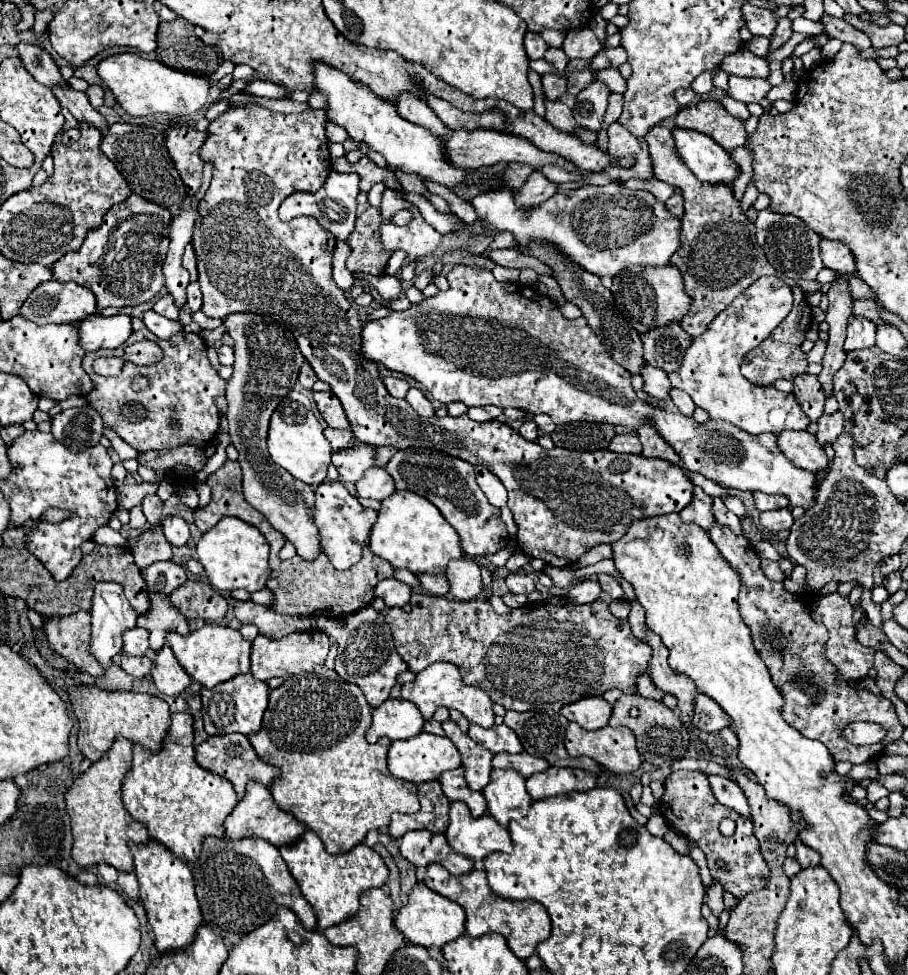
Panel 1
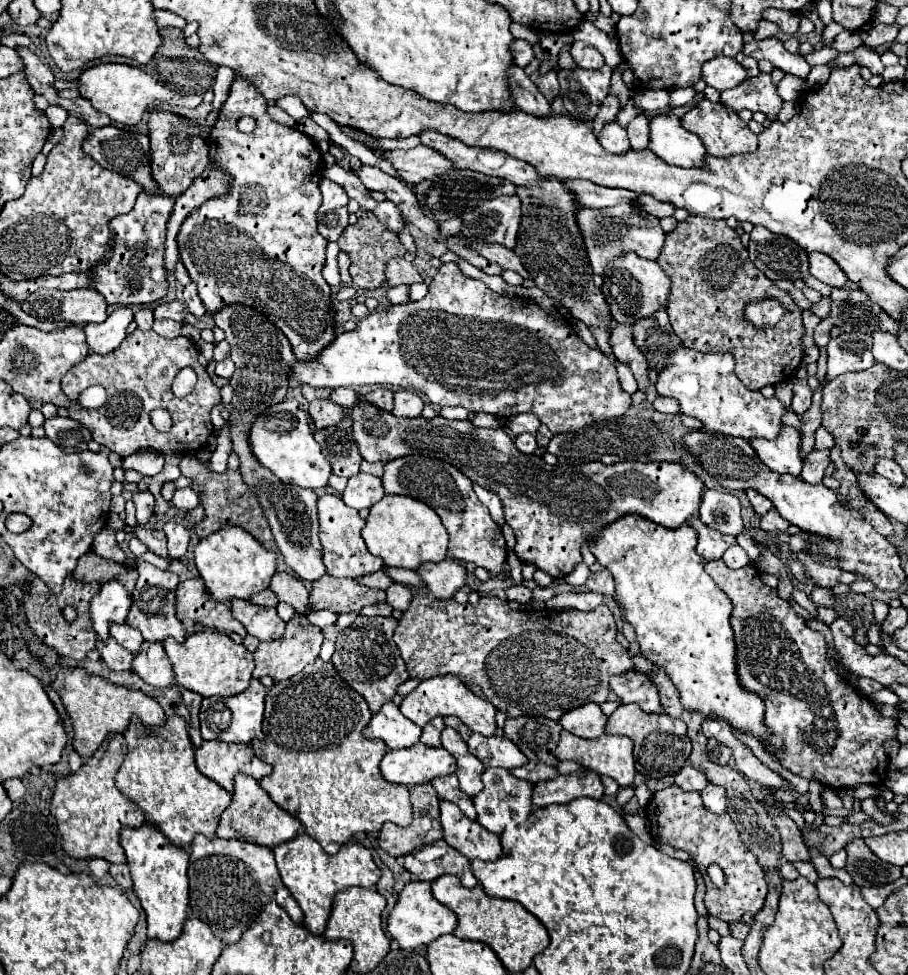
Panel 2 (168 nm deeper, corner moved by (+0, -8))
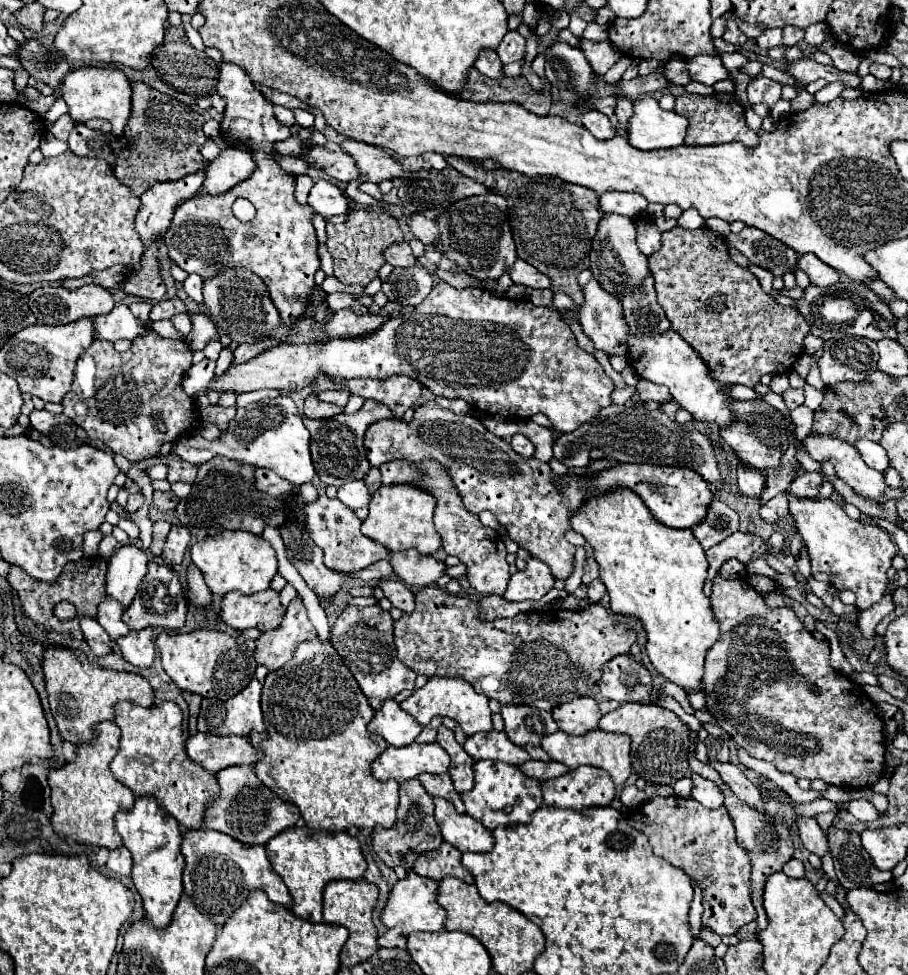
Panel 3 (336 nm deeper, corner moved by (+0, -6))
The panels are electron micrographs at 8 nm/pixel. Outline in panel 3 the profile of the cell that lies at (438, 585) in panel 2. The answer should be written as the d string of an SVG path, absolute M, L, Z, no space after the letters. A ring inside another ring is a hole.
M404 550L404 552L390 552L390 564L394 572L410 586L430 586L436 584L440 576L446 574L446 564L436 560L434 556L424 556L418 550Z

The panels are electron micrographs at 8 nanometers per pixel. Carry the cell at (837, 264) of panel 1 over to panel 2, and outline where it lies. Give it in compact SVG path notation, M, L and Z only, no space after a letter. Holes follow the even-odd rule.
M810 252L808 258L810 258L810 274L814 278L822 280L824 284L828 284L832 288L844 288L846 286L848 278L832 258L828 258L822 252Z

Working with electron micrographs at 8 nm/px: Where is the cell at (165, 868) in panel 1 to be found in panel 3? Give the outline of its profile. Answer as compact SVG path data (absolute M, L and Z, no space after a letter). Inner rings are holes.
M142 796L136 800L134 808L128 812L118 812L114 816L116 830L124 840L124 846L132 852L134 866L132 866L132 882L142 896L146 920L150 920L156 928L166 928L170 918L180 902L182 896L182 870L184 870L184 856L180 852L182 846L182 832L178 822L158 806L152 796Z

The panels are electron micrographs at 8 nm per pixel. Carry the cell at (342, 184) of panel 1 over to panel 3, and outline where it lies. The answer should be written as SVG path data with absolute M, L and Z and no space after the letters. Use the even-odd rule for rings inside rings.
M318 180L310 194L308 194L308 204L322 216L322 218L330 218L336 214L346 214L348 206L346 206L346 198L342 194L342 190L328 182L328 180Z

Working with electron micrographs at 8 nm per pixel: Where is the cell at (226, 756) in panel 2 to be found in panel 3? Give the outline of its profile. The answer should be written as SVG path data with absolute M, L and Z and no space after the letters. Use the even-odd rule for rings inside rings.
M198 732L186 742L186 752L192 762L202 766L210 774L218 774L228 766L254 766L262 760L262 754L240 736L212 736Z

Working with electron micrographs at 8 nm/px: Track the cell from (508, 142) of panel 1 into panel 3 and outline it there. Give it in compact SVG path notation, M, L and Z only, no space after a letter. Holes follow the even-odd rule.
M346 140L340 146L344 148L344 152L348 152L356 160L358 170L362 172L362 180L348 182L348 186L346 186L348 196L354 196L352 192L364 180L368 180L368 182L396 180L404 174L402 164L394 156L390 156L384 148L378 148L378 146L372 146L372 144L362 144L362 142L356 142L356 140Z

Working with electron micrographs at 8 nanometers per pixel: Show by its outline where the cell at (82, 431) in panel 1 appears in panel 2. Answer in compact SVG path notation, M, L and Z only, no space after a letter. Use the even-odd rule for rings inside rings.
M62 416L46 418L44 430L46 438L50 438L64 452L82 452L92 440L90 430L86 430L78 422L72 422L72 418L62 418Z

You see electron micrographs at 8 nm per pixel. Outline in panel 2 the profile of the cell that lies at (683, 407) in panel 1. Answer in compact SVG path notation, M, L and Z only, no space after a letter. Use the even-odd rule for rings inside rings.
M658 396L654 402L652 402L654 410L662 412L662 414L678 414L678 402L674 402L674 398L662 398Z

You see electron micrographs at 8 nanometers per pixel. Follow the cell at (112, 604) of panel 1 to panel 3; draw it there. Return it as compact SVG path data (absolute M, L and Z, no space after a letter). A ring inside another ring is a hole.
M126 544L120 546L108 560L108 574L106 574L106 596L118 600L128 608L138 592L138 584L146 576L148 556L144 550Z

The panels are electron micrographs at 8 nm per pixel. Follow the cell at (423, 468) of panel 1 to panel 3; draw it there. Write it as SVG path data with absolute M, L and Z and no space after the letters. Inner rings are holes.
M392 460L380 466L382 472L382 482L384 486L392 484L410 484L414 488L430 492L438 506L436 506L436 530L442 536L442 548L450 556L458 556L462 564L468 566L468 580L472 588L476 588L480 594L504 594L510 572L508 572L508 562L506 562L506 548L502 538L488 526L480 522L476 514L466 510L462 504L462 498L458 496L458 490L454 488L452 476L446 470L446 466L438 464L436 460L422 460L422 462L408 462L408 460Z

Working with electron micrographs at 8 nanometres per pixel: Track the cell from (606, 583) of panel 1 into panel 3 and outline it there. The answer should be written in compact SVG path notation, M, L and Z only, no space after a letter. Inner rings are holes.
M588 558L588 560L586 560L586 572L584 572L584 576L582 576L582 582L584 582L584 584L590 584L592 580L598 580L598 578L600 578L598 564L596 564L594 558Z

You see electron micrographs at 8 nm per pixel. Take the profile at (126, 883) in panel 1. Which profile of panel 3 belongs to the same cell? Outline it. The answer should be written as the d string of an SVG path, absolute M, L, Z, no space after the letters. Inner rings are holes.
M122 846L118 850L112 850L110 852L110 858L108 858L108 870L118 874L118 876L130 876L130 870L132 870L132 856L130 852Z

